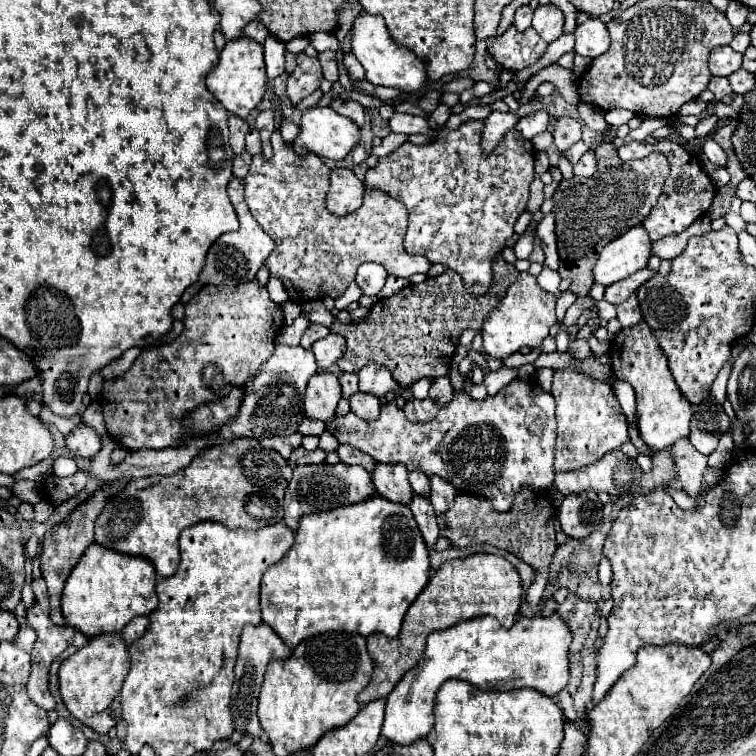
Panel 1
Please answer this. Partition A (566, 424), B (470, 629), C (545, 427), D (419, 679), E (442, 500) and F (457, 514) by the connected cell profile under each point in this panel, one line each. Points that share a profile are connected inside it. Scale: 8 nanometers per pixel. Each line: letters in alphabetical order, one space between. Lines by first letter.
A
B D
C
E
F

